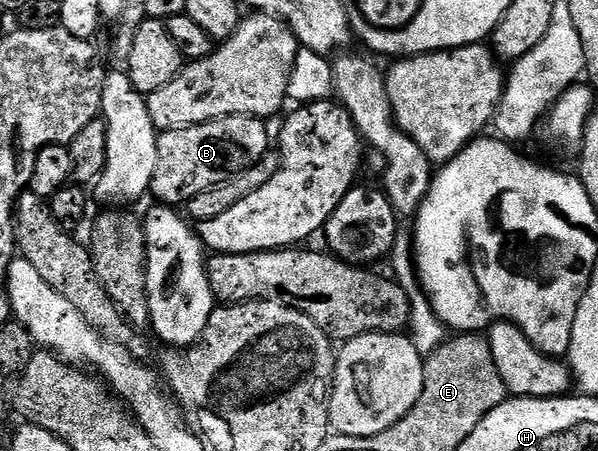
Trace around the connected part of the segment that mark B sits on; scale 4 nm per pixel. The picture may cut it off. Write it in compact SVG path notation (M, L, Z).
M228 115L225 119L212 119L208 123L199 123L193 127L163 132L157 141L158 161L150 190L151 198L156 198L156 201L164 205L187 205L194 197L198 197L198 193L218 187L238 172L253 167L270 151L268 131L264 126L265 120L253 119L250 115Z

